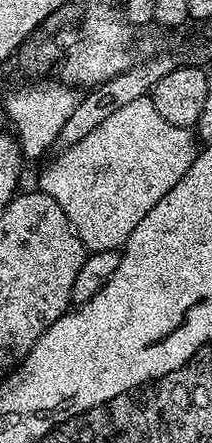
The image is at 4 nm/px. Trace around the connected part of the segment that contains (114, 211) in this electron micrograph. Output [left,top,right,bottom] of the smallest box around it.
[37,96,196,253]

